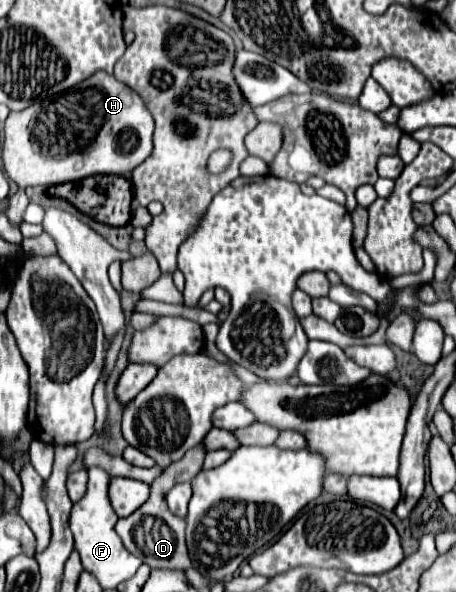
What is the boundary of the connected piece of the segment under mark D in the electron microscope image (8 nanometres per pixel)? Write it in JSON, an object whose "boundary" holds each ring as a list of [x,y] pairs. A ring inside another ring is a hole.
{"boundary":[[[197,445],[197,447],[189,449],[179,461],[165,467],[161,471],[161,475],[155,477],[155,481],[151,483],[149,499],[135,513],[131,513],[125,519],[119,519],[115,525],[115,531],[121,537],[127,551],[133,553],[135,557],[139,557],[151,569],[189,569],[191,567],[187,547],[185,547],[185,519],[173,517],[169,513],[167,503],[165,503],[165,495],[175,485],[175,479],[193,479],[201,471],[203,459],[205,459],[205,449],[203,449],[203,445]],[[147,517],[151,517],[155,521],[155,525],[149,529],[145,527]]]}

